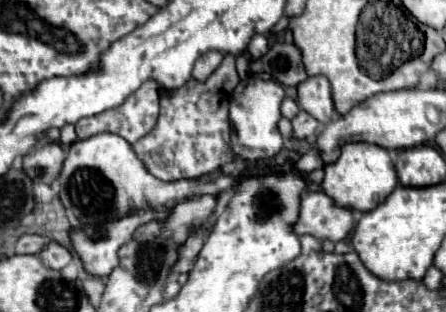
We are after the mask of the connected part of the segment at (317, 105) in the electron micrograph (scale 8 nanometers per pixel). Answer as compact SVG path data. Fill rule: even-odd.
M309 77L307 81L297 85L297 99L299 107L315 117L319 123L329 123L337 117L333 99L331 99L331 85L325 77Z

